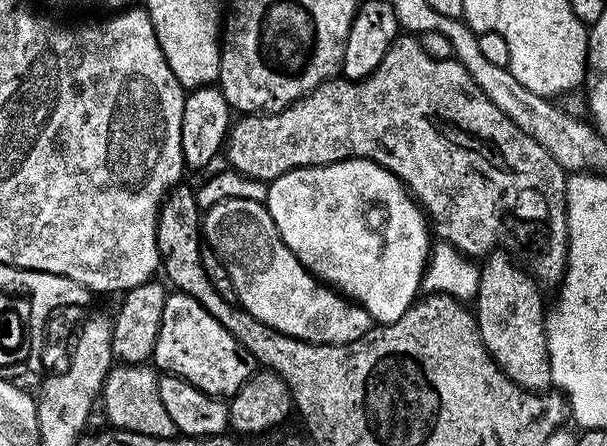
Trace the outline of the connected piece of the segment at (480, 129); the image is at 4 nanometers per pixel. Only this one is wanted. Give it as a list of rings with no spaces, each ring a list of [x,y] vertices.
[[[400,34],[385,50],[385,58],[365,78],[360,80],[348,80],[346,78],[332,78],[326,80],[321,86],[317,86],[309,95],[303,96],[299,100],[294,100],[287,108],[282,108],[279,112],[268,112],[266,114],[243,114],[232,123],[230,132],[227,133],[227,142],[225,145],[225,157],[232,169],[243,176],[248,176],[254,180],[270,182],[281,178],[281,174],[291,172],[295,168],[317,168],[321,164],[336,164],[342,160],[372,160],[374,164],[380,164],[385,170],[389,170],[396,178],[403,183],[408,192],[419,202],[419,207],[423,209],[432,233],[440,241],[449,243],[457,251],[463,253],[468,258],[486,258],[496,251],[500,245],[506,246],[512,253],[519,252],[518,259],[522,261],[528,272],[535,277],[540,285],[552,284],[558,285],[563,278],[563,272],[567,268],[567,177],[568,173],[533,138],[509,118],[509,114],[499,110],[485,96],[481,86],[473,82],[473,74],[461,66],[457,59],[438,60],[429,58],[421,46],[421,42],[414,35]]]

